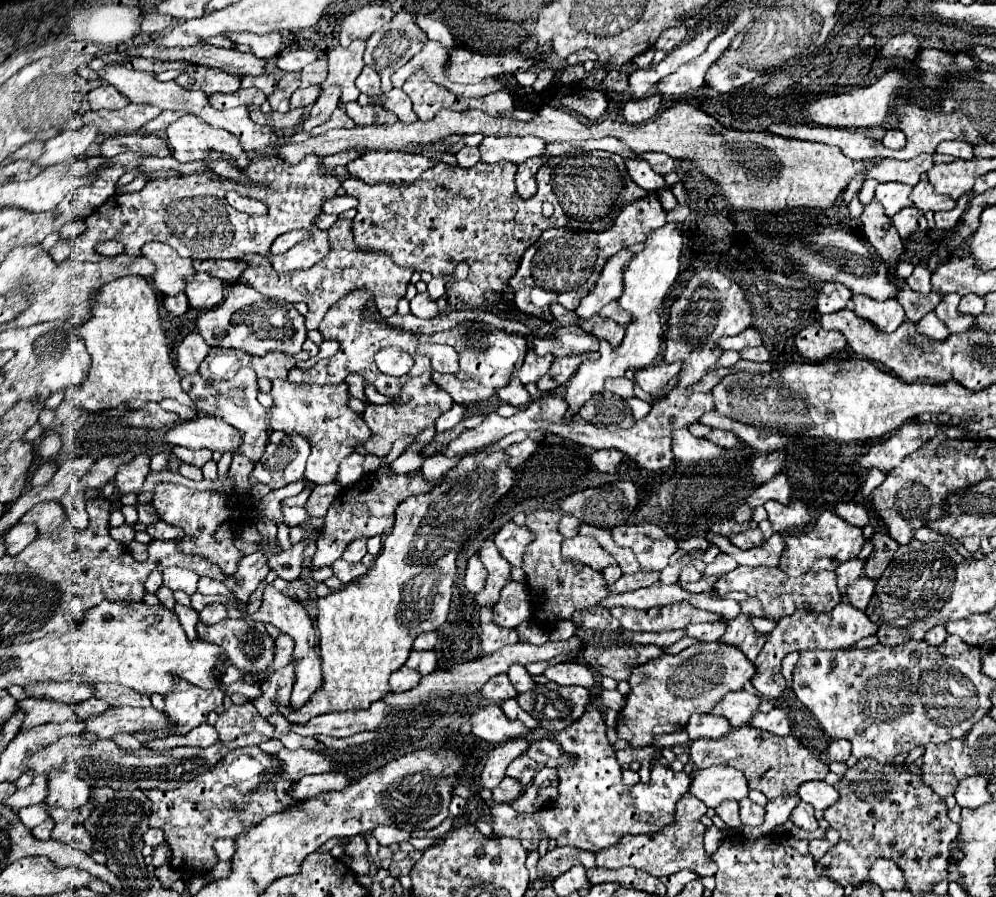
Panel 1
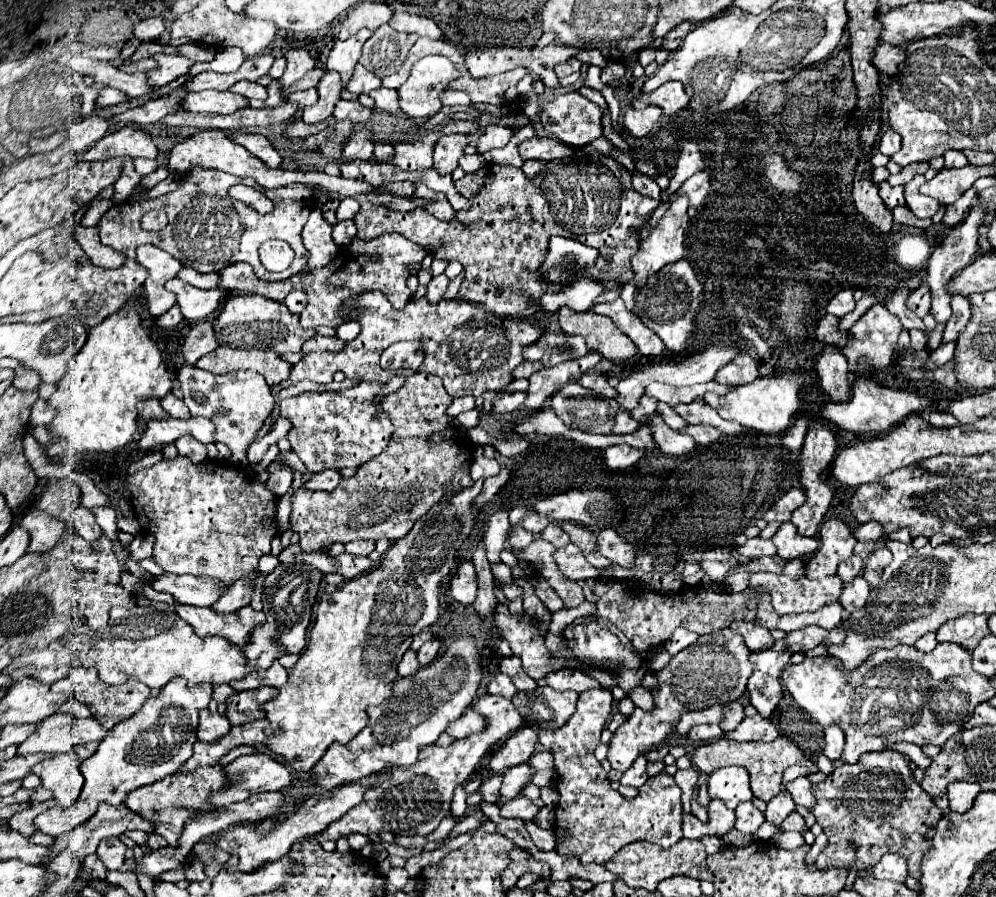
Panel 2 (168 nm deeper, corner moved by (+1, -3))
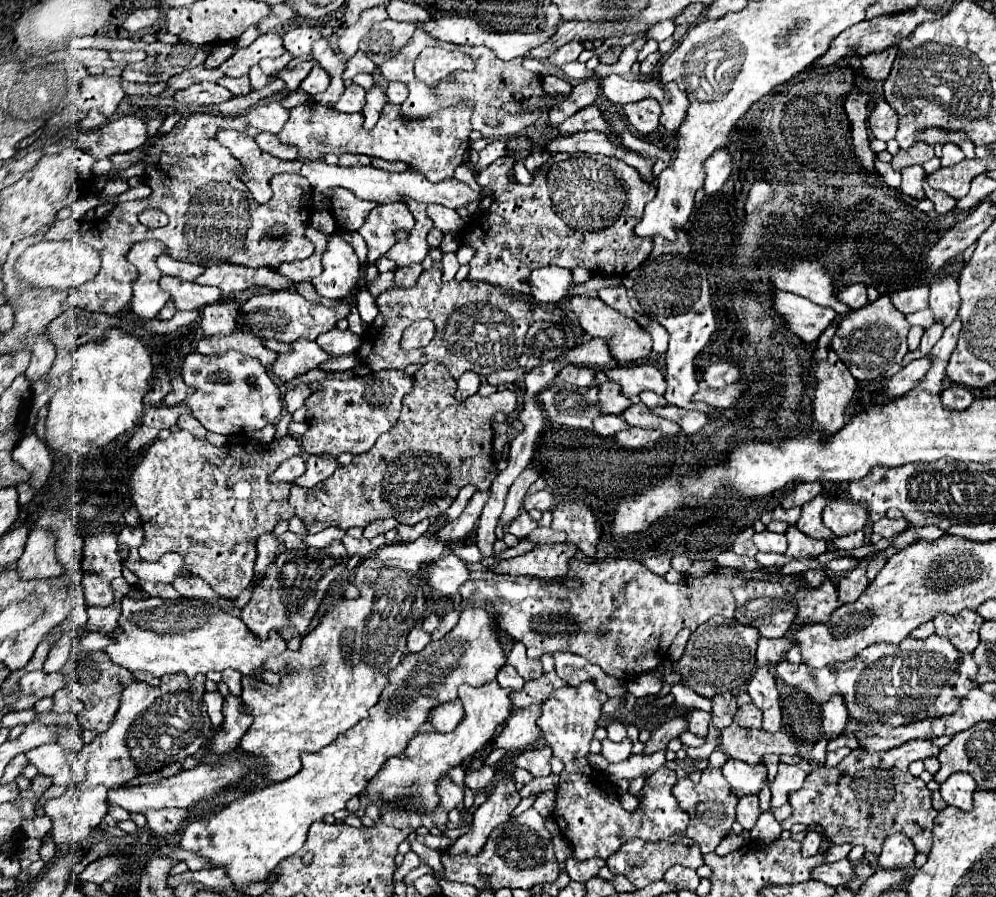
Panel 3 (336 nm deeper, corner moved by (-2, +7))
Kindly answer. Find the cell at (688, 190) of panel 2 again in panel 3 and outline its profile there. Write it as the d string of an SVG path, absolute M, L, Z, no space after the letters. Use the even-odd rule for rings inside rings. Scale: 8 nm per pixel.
M718 148L710 156L710 160L704 162L704 168L706 168L704 190L706 190L706 194L714 194L724 186L724 182L732 174L732 156L730 156L728 148Z

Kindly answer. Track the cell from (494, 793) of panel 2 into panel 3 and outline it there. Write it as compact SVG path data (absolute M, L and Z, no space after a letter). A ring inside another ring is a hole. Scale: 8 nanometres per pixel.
M482 766L474 772L466 772L466 778L464 778L464 784L468 788L472 788L474 792L482 792L484 788L488 788L494 780L494 768L492 766Z

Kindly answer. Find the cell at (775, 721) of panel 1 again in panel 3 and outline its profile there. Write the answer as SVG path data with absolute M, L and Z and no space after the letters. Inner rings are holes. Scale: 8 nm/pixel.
M746 704L746 706L740 706L736 716L734 716L734 722L740 726L740 724L762 724L762 712L754 706L754 704Z

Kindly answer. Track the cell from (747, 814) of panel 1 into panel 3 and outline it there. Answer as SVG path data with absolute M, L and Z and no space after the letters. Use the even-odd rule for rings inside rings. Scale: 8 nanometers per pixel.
M742 796L738 800L738 806L736 806L736 822L746 828L746 830L752 830L756 820L760 816L760 810L758 810L758 796Z

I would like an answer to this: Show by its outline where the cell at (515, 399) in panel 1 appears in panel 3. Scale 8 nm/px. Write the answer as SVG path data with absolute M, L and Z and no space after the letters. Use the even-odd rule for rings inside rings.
M438 362L424 364L416 374L414 390L404 396L404 406L398 422L376 440L370 452L354 456L348 466L338 466L330 478L316 484L314 488L300 488L294 484L290 490L290 504L296 508L296 516L304 520L308 532L316 534L328 526L338 526L342 530L354 526L366 528L378 518L396 518L400 524L412 526L424 518L434 520L444 510L448 510L450 504L456 500L460 488L466 484L476 486L476 490L488 492L492 484L490 472L494 468L494 430L490 426L490 418L494 412L512 414L518 406L516 394L510 390L496 392L490 396L474 394L464 402L458 402L454 398L454 392L456 380L450 376L446 366Z

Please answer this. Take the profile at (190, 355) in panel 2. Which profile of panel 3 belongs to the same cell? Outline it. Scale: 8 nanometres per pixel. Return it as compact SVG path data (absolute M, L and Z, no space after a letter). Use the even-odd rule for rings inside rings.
M218 302L210 304L202 310L202 330L206 336L214 336L218 332L230 334L236 330L236 318L238 318L240 304L236 302Z

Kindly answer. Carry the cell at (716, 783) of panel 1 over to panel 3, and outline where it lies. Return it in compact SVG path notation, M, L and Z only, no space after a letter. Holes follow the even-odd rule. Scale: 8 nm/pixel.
M728 760L722 766L722 772L738 798L746 794L758 794L762 790L762 784L768 780L768 768L764 764L750 766L742 760Z

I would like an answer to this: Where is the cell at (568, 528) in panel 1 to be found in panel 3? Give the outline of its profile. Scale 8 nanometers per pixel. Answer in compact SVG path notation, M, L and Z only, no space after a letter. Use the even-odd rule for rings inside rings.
M540 526L534 532L530 532L530 536L526 536L524 540L532 544L558 544L558 542L566 542L566 532L556 532L552 528Z

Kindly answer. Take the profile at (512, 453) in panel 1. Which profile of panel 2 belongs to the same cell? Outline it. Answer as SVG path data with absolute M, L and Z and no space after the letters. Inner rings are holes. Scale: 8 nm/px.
M501 466L501 472L499 472L497 476L487 478L487 480L483 482L483 490L481 490L481 494L475 498L477 508L483 508L485 502L489 502L489 500L491 500L491 498L505 486L505 482L509 480L509 476L511 476L511 470L509 470L507 466Z

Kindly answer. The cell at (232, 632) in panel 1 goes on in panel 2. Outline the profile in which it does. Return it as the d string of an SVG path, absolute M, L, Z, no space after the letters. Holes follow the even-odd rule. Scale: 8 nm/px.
M177 604L177 614L193 626L197 636L207 638L215 634L219 638L227 638L227 642L239 648L245 648L253 630L265 622L265 614L253 610L251 606L245 606L233 614L215 614L211 608Z

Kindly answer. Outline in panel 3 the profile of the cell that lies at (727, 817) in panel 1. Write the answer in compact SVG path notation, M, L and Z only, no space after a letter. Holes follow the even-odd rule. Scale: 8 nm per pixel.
M708 768L702 772L700 782L692 782L688 776L680 778L674 786L674 796L684 812L690 816L690 824L686 834L700 846L702 854L714 852L714 848L722 842L724 836L728 836L734 820L736 820L736 802L738 798L734 796L730 784L724 780L720 768Z

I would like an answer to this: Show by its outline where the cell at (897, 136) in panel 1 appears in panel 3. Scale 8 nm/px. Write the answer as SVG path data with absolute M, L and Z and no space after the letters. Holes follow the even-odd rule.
M880 100L874 110L868 116L868 128L874 138L878 140L892 140L898 130L898 116L896 112L886 104L886 100Z

